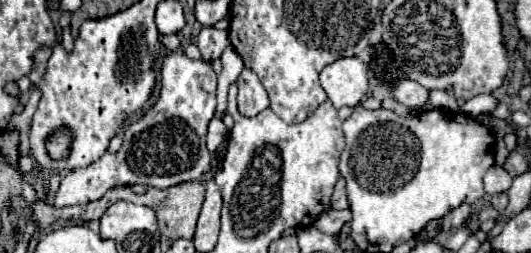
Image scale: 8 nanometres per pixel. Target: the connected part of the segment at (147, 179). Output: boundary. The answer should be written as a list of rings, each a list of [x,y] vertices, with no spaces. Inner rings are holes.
[[[182,52],[166,56],[162,66],[162,90],[158,102],[134,124],[126,128],[124,144],[118,154],[106,152],[88,168],[76,168],[64,174],[52,206],[66,208],[100,200],[106,190],[124,184],[146,184],[170,188],[184,180],[200,180],[210,168],[206,148],[206,128],[216,110],[216,72],[206,60],[192,60]]]

